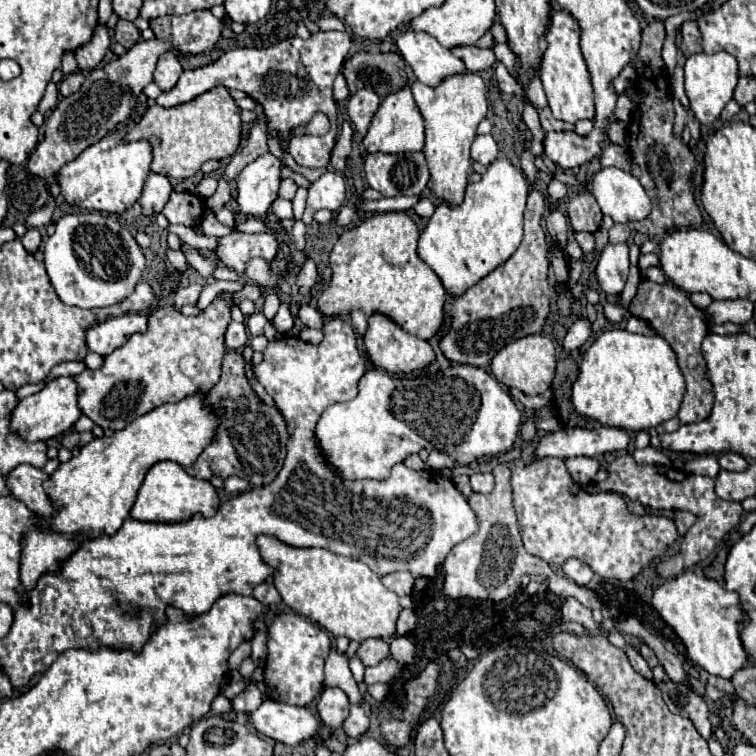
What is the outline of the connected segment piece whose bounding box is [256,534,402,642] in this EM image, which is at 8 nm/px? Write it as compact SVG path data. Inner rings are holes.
M258 534L256 544L262 560L276 570L276 590L294 612L320 624L334 636L348 636L358 642L366 638L390 638L394 634L398 614L402 612L398 596L384 588L380 576L364 562L332 554L324 548L296 548L268 534Z

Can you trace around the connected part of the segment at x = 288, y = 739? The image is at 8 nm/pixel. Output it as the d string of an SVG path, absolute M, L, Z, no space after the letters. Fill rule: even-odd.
M264 700L262 706L250 714L250 720L258 732L288 746L310 740L324 726L320 716L312 714L308 708L276 700Z

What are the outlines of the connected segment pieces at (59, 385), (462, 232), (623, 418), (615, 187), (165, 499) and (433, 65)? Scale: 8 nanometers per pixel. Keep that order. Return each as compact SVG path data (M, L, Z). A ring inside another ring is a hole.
M70 376L56 378L56 380L48 382L38 394L32 394L18 402L18 406L14 408L14 412L10 416L10 430L26 442L50 440L58 434L64 434L64 432L72 430L76 420L82 416L76 400L78 400L78 386L76 386L74 378L70 378Z
M508 158L494 160L480 182L470 182L460 204L440 202L420 236L418 256L438 274L452 296L460 296L494 268L504 264L522 242L522 216L528 180Z
M614 328L598 334L584 352L578 378L572 384L572 404L580 416L638 432L670 420L678 412L684 392L684 376L662 336L642 336Z
M602 168L600 172L596 172L592 178L592 194L602 208L602 214L610 216L614 222L644 220L644 218L648 218L648 214L652 210L650 198L646 194L646 190L642 188L642 184L630 172L624 172L620 168Z
M158 462L148 470L138 490L138 498L130 510L130 516L140 522L176 524L180 520L190 520L196 514L210 518L216 514L218 506L220 506L220 500L218 500L216 488L208 480L200 480L186 474L186 470L176 462Z
M404 30L396 38L396 48L412 66L414 76L428 86L440 84L446 76L466 72L462 60L458 60L448 48L440 46L438 40L426 32Z

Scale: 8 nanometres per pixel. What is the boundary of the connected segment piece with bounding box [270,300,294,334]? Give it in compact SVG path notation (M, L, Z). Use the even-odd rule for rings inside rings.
M284 300L276 312L276 316L271 320L271 325L280 333L285 333L294 326L294 318L290 314L290 302Z

